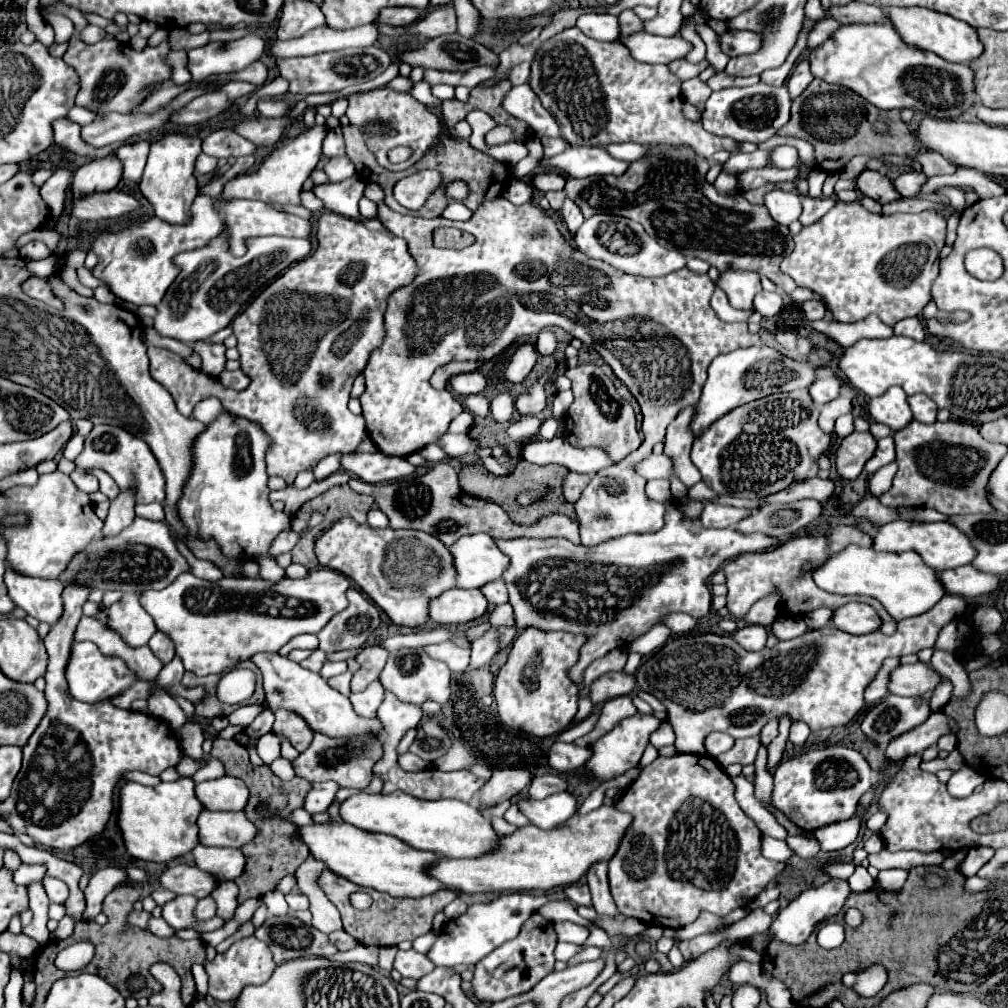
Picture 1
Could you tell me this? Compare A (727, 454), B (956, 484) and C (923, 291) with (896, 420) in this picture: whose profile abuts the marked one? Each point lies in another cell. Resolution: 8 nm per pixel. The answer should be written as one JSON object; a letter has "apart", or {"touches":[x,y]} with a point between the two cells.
{"A":"apart","B":{"touches":[902,427]},"C":"apart"}

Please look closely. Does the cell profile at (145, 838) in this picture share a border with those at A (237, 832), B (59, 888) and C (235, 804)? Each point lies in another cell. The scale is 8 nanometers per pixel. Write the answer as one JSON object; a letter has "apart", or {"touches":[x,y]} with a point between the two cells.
{"A":{"touches":[197,826]},"B":"apart","C":{"touches":[196,796]}}

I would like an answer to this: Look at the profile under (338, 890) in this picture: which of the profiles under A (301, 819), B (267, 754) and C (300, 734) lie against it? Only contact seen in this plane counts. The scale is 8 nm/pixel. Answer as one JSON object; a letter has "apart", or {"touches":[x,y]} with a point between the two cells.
{"A":"apart","B":"apart","C":"apart"}

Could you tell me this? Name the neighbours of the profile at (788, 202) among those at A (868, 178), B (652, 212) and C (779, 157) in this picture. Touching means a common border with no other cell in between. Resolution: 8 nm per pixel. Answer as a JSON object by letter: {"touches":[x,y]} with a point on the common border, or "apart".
{"A":"apart","B":{"touches":[772,217]},"C":"apart"}

